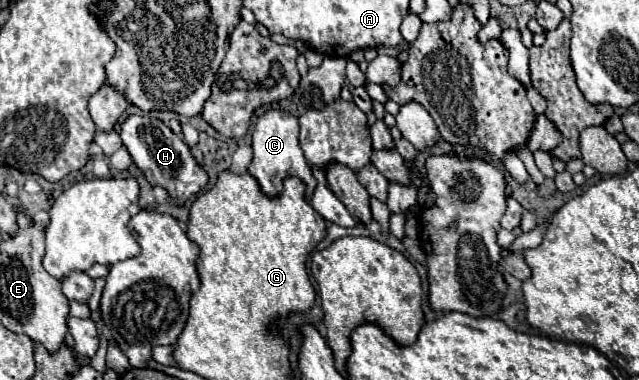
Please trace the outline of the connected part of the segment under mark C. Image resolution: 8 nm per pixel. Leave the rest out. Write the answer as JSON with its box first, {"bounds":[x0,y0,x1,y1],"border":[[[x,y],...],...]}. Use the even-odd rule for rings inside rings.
{"bounds":[249,109,317,199],"border":[[[269,109],[263,115],[259,115],[257,123],[255,123],[255,131],[253,131],[253,163],[249,165],[249,173],[259,181],[261,189],[267,195],[277,195],[283,189],[283,179],[287,175],[297,175],[305,181],[307,185],[307,199],[313,195],[317,181],[311,175],[311,169],[305,161],[305,155],[301,153],[301,145],[299,145],[299,119],[283,109]]]}

